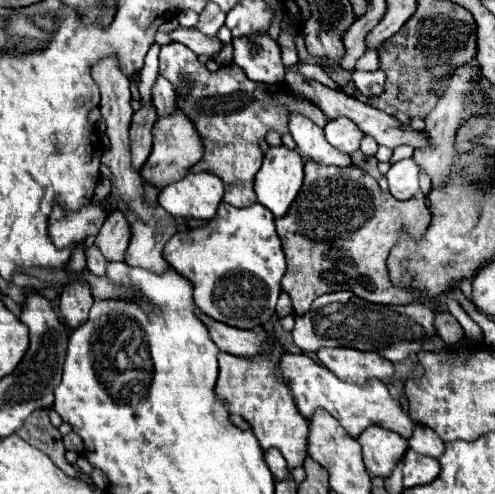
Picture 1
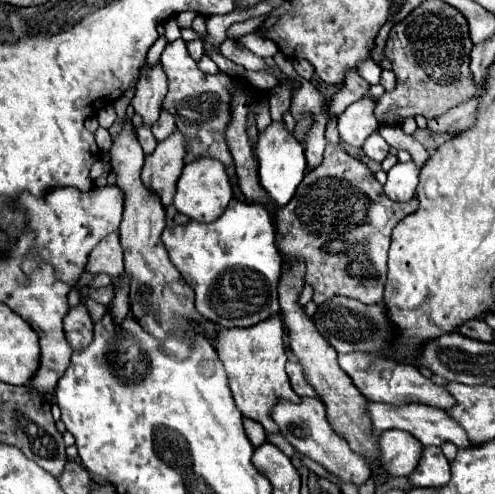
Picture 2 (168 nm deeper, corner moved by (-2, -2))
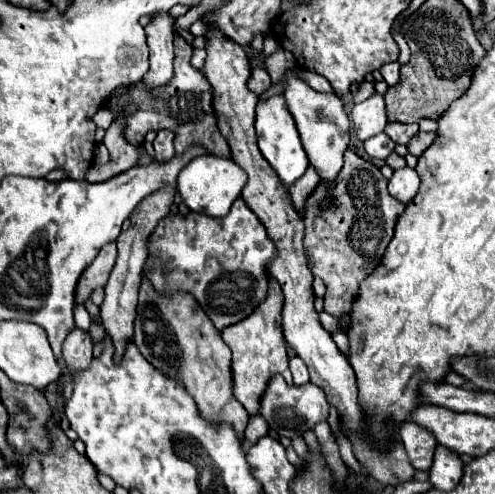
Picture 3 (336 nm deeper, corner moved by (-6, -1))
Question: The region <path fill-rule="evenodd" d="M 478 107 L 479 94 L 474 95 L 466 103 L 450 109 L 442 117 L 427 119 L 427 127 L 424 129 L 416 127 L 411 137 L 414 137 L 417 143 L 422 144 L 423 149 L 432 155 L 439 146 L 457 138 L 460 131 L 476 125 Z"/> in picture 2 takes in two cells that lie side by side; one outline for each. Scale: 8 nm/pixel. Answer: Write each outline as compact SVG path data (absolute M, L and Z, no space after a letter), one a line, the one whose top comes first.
M479 94L474 95L466 103L459 104L457 107L450 109L442 117L427 119L427 128L431 132L460 133L460 131L467 130L471 126L476 125L478 107Z
M416 127L414 133L411 134L411 137L414 137L417 143L422 144L423 149L426 149L430 155L436 152L439 146L451 142L457 136L459 136L459 133L431 132L427 127L424 129Z

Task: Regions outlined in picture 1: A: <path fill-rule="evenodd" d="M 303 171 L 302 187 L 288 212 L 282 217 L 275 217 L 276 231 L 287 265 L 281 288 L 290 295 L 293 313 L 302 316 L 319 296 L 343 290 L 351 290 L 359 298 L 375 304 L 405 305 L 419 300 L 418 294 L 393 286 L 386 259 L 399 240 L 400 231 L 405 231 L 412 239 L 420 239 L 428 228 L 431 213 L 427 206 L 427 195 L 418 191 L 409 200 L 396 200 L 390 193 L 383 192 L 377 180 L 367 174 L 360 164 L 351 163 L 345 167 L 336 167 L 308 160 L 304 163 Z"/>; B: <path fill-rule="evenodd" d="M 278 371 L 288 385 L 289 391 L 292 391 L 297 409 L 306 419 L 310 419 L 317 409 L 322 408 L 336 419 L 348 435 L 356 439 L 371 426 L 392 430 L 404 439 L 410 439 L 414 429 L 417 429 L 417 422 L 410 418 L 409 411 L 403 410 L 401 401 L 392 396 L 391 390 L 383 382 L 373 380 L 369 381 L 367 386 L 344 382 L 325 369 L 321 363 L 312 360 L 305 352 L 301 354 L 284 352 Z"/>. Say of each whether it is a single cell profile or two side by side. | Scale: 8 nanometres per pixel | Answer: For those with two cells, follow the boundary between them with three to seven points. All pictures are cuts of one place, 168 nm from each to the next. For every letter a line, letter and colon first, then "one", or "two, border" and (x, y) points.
A: one
B: one

